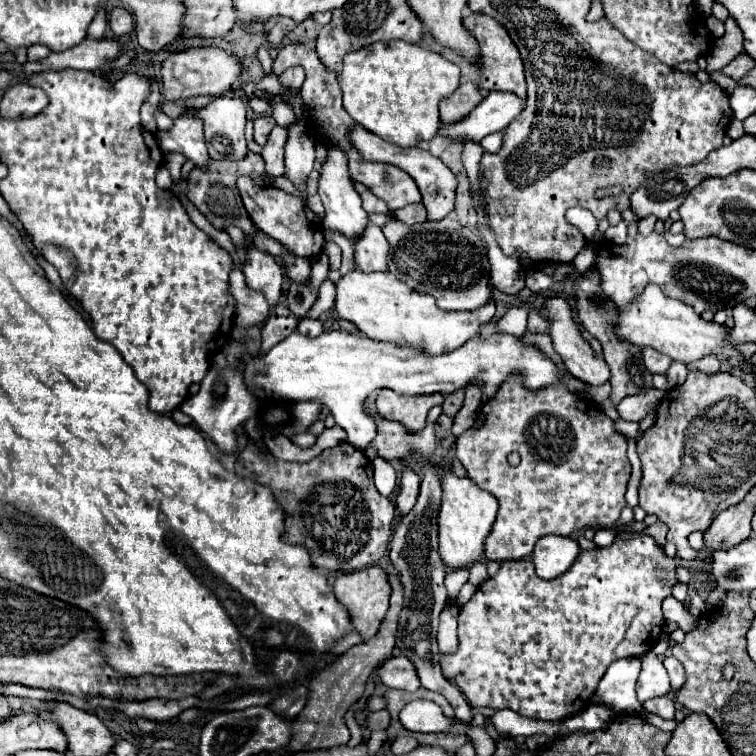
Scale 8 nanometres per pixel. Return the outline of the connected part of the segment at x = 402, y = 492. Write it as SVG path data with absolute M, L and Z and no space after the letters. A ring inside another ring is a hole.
M405 470L401 476L401 486L399 486L399 496L397 496L397 508L401 514L407 514L419 496L419 484L421 476L415 474L413 470Z

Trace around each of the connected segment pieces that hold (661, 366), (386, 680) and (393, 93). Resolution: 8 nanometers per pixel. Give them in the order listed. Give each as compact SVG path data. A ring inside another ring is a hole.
M643 348L643 364L651 374L665 374L671 366L671 358L659 354L653 348Z
M407 656L389 658L379 668L379 676L387 688L397 688L397 690L407 690L407 692L415 692L421 688L419 676L415 672L415 664L411 664Z
M391 40L375 42L347 54L339 84L347 114L361 128L407 148L417 146L417 142L427 142L437 134L441 124L437 104L441 98L455 92L459 76L459 66L445 60L441 54L403 40Z

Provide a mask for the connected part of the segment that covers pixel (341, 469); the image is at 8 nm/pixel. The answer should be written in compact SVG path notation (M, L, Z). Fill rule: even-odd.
M339 442L305 464L277 460L259 452L255 444L249 444L237 456L235 470L273 490L287 510L285 540L305 546L317 568L355 572L377 564L387 554L395 504L377 492L369 458L349 442Z

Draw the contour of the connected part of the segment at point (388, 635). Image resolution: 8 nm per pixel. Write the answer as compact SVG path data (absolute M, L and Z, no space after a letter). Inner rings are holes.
M389 570L389 582L393 588L391 594L391 608L387 612L387 618L383 620L379 632L359 644L353 646L347 654L337 656L333 664L325 666L313 680L309 686L309 700L303 708L303 712L297 716L295 720L295 732L291 734L291 744L287 746L287 754L295 754L295 752L311 752L311 750L329 750L333 746L343 746L349 742L349 728L345 726L345 712L361 698L363 690L365 690L365 682L369 678L369 674L383 662L389 658L391 650L395 648L395 630L397 630L397 616L403 608L403 588L399 584L399 576L395 570Z

